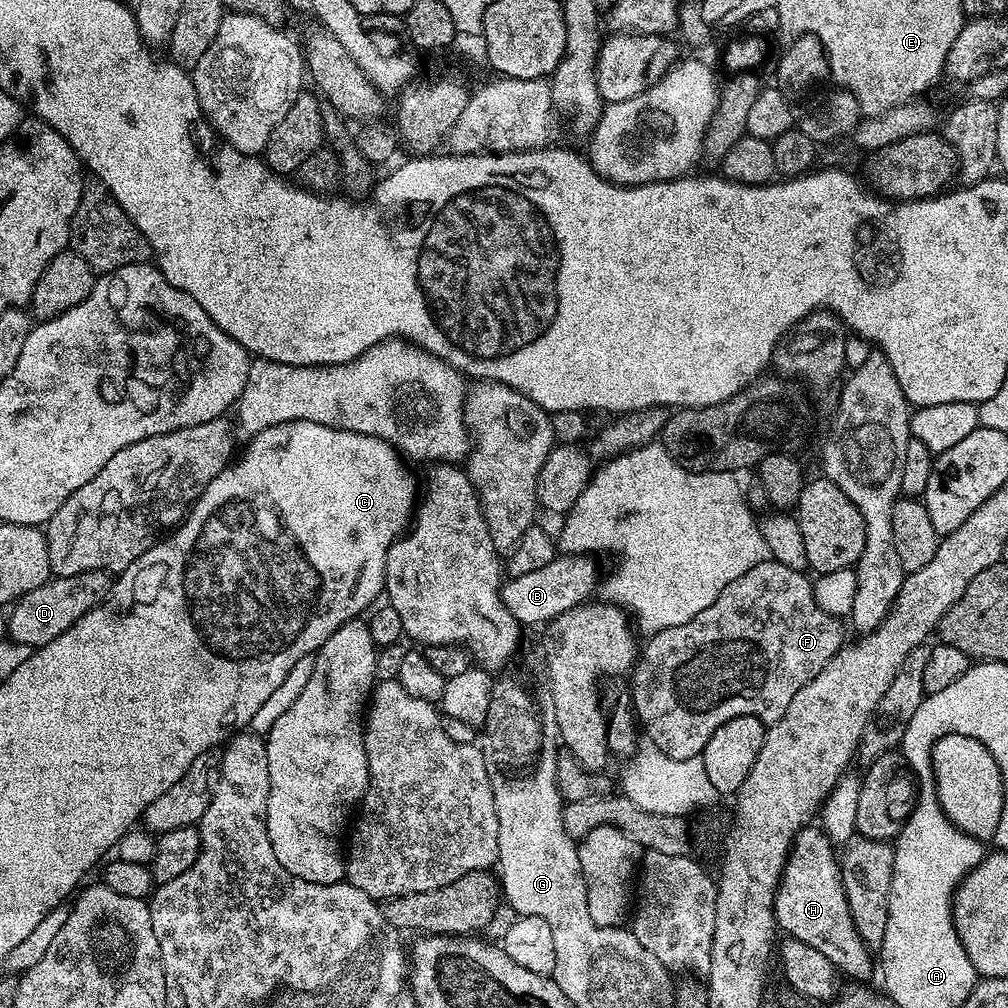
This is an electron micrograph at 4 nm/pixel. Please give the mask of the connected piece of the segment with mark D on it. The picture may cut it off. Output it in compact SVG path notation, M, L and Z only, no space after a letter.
M83 572L50 579L47 584L30 590L11 605L12 613L6 616L7 639L14 643L25 643L33 650L54 642L54 638L58 638L58 634L66 634L66 630L70 630L78 618L97 608L112 591L113 583L113 577L107 572Z

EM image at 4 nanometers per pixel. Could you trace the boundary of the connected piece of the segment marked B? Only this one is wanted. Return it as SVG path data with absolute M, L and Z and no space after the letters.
M560 554L546 566L542 566L542 570L505 579L500 597L506 610L510 610L510 614L514 614L514 618L522 626L551 624L564 612L585 603L595 588L597 591L598 576L596 580L596 564L592 560L595 559L588 554Z

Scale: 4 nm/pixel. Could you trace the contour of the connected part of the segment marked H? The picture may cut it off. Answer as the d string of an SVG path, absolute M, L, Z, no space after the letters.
M805 826L796 835L796 841L788 851L780 885L776 887L772 913L781 933L788 932L784 934L791 939L806 942L806 946L814 946L818 954L826 954L837 973L844 975L845 972L849 981L868 982L871 978L872 968L874 972L873 953L862 942L854 926L854 918L850 918L837 849L819 827Z

